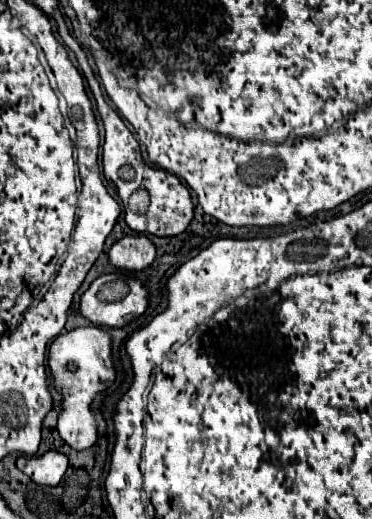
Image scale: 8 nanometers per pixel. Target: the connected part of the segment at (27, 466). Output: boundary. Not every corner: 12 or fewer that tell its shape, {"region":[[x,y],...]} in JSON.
{"region":[[49,450],[43,456],[19,456],[17,468],[35,484],[57,486],[67,456]]}

